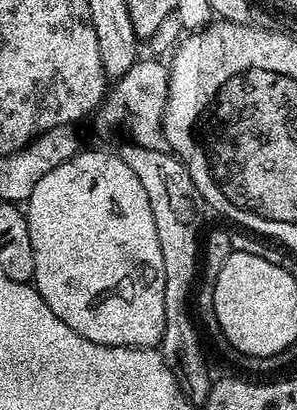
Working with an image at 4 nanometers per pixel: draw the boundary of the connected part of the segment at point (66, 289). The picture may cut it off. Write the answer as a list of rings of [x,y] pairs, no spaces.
[[[87,148],[78,152],[68,163],[60,163],[53,171],[48,171],[40,183],[36,183],[32,195],[24,202],[24,212],[28,223],[28,235],[32,243],[34,256],[33,286],[48,303],[52,315],[64,319],[76,335],[84,335],[84,339],[92,339],[97,345],[108,347],[132,347],[133,349],[152,349],[161,346],[164,335],[164,255],[160,255],[160,239],[156,239],[156,219],[152,219],[152,203],[148,203],[148,194],[140,179],[128,168],[117,152],[101,153],[98,149]]]

